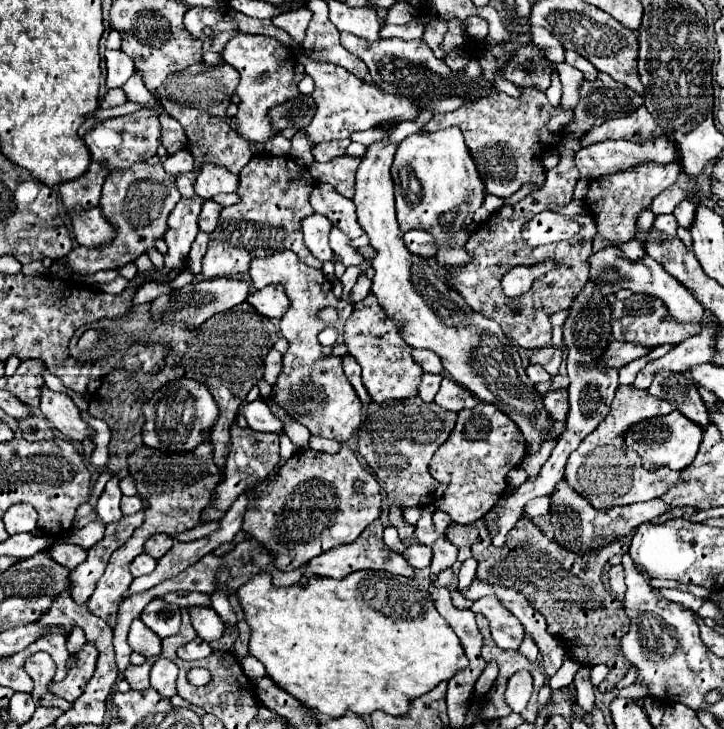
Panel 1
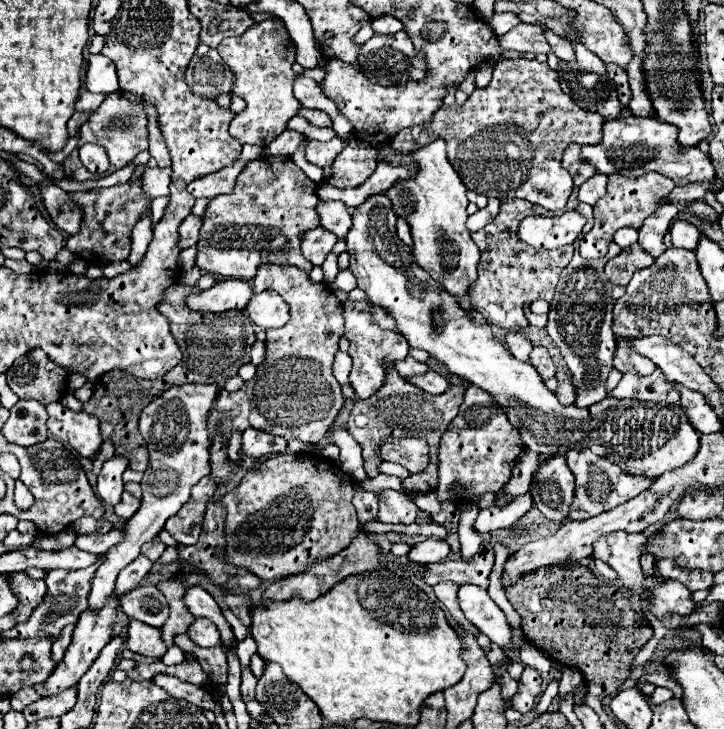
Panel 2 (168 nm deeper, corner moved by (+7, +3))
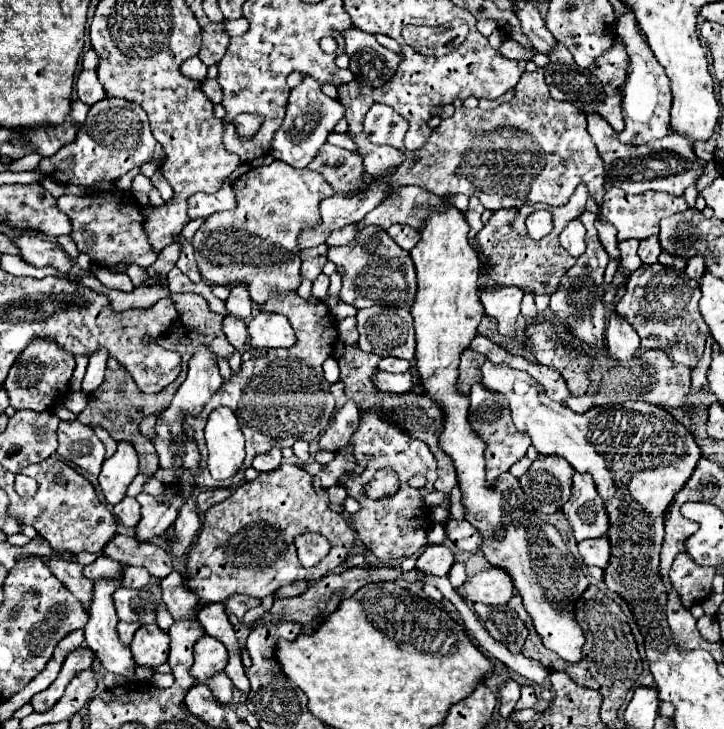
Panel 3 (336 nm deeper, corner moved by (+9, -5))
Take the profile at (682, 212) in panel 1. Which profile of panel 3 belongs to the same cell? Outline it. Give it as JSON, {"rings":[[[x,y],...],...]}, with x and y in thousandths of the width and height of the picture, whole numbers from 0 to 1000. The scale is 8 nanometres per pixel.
{"rings":[[[959,351],[950,357],[950,365],[948,365],[948,379],[967,387],[967,381],[972,379],[975,373],[975,365],[972,365],[972,354],[970,351]]]}

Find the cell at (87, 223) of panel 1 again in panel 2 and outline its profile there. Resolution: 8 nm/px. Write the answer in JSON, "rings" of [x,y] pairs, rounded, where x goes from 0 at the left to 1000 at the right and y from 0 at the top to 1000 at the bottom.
{"rings":[[[58,250],[55,261],[58,261],[61,283],[72,305],[80,310],[80,316],[91,321],[108,318],[113,307],[113,285],[94,269],[94,263],[66,250]]]}

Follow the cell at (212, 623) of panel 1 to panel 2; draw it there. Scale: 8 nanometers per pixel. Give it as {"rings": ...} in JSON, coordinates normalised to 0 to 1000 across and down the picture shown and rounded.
{"rings":[[[268,848],[268,853],[260,861],[260,872],[282,889],[298,886],[304,883],[304,872],[301,872],[301,861],[296,861],[296,856],[285,848]]]}

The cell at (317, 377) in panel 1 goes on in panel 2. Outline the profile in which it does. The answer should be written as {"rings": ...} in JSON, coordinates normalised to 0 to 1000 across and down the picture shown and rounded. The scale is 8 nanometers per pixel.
{"rings":[[[359,362],[351,379],[351,403],[362,398],[384,401],[401,420],[401,442],[390,450],[367,453],[367,494],[356,502],[354,519],[326,538],[307,535],[296,549],[287,575],[289,604],[304,593],[316,604],[325,591],[343,584],[420,606],[442,606],[472,562],[478,546],[470,524],[459,513],[459,494],[467,466],[475,458],[472,417],[448,387],[431,387],[412,365]]]}

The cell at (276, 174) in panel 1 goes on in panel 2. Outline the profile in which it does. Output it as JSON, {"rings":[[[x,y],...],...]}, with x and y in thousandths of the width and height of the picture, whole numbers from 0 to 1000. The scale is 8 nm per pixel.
{"rings":[[[367,214],[359,219],[343,222],[329,239],[326,258],[320,266],[298,269],[282,294],[282,307],[276,313],[273,329],[273,354],[271,365],[290,376],[304,376],[309,381],[348,381],[356,362],[406,362],[423,373],[431,370],[431,362],[417,351],[412,318],[439,310],[439,294],[434,291],[434,280],[439,280],[436,252],[406,225],[398,214]]]}

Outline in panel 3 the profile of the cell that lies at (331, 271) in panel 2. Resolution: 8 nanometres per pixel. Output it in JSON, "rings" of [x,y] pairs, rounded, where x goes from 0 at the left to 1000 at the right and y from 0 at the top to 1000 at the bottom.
{"rings":[[[442,376],[442,379],[434,384],[434,392],[431,392],[431,406],[434,406],[436,412],[448,412],[448,409],[453,406],[453,390],[456,390],[453,379],[450,379],[450,376]]]}

